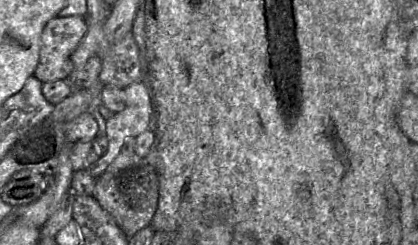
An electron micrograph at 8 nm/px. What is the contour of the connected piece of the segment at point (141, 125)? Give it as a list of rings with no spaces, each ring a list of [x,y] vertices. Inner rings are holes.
[[[144,82],[133,83],[124,89],[126,107],[106,121],[105,136],[108,149],[89,168],[97,180],[120,153],[128,138],[136,138],[147,129],[153,129],[153,103],[148,86]]]

